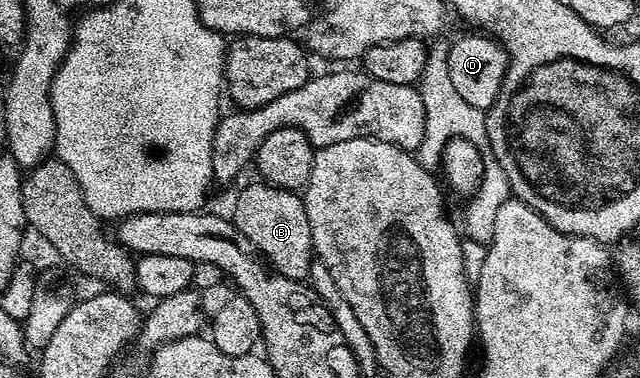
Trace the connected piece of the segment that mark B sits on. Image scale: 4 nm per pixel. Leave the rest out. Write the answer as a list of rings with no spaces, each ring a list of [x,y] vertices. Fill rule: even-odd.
[[[267,183],[248,185],[236,201],[234,224],[250,243],[286,279],[304,281],[314,260],[310,219],[306,215],[303,196],[290,189],[279,189]]]

